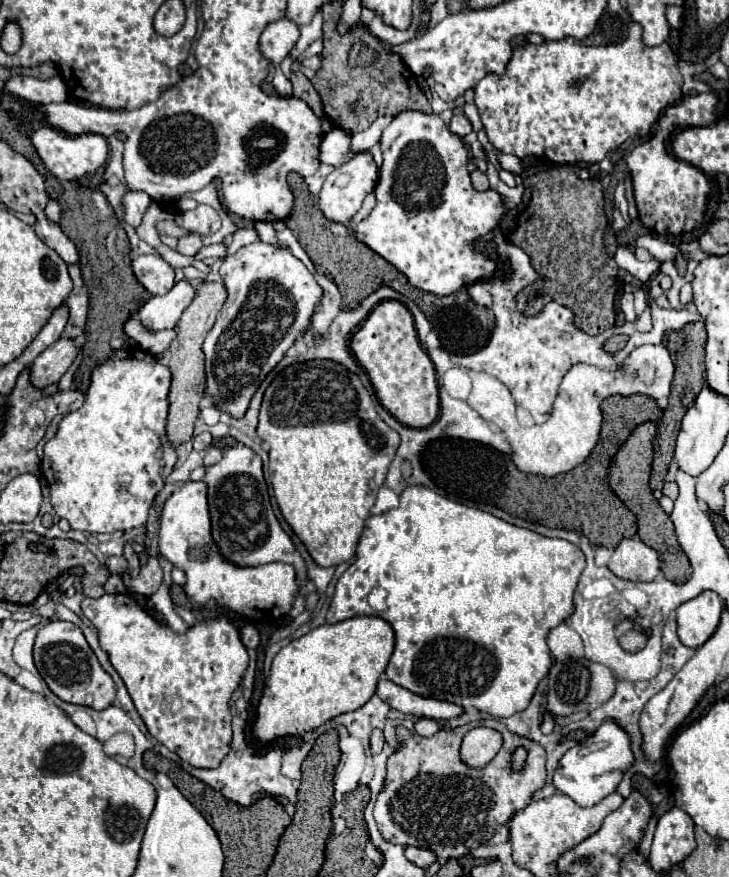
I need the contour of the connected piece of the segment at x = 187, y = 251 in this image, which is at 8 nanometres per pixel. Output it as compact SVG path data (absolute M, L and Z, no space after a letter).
M185 235L177 241L177 251L181 255L191 255L193 257L201 247L203 247L203 243L201 243L199 235Z

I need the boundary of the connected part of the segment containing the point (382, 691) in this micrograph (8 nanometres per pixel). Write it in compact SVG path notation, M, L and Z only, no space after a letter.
M387 677L379 679L377 685L377 695L389 703L393 709L413 715L413 717L431 717L431 719L457 719L463 715L463 707L449 703L449 701L439 701L433 697L421 697L411 693L409 689L389 681Z

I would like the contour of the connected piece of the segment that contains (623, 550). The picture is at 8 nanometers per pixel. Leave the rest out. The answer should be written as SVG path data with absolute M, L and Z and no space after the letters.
M635 535L615 547L607 567L627 581L653 581L659 573L659 555Z

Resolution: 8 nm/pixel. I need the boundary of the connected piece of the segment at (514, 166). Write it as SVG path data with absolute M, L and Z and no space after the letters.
M499 155L499 161L501 161L501 167L503 169L507 169L507 171L511 171L511 173L515 173L515 175L521 175L523 173L523 163L521 163L521 159L519 157L515 157L515 155Z

